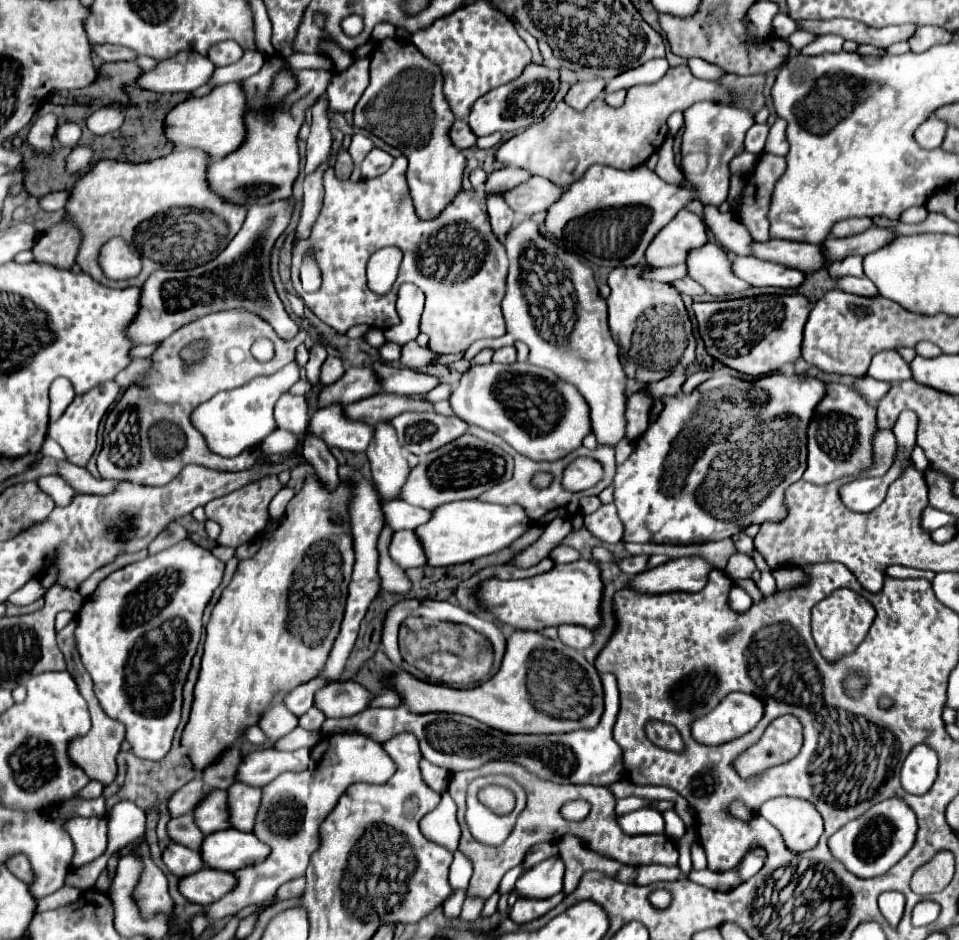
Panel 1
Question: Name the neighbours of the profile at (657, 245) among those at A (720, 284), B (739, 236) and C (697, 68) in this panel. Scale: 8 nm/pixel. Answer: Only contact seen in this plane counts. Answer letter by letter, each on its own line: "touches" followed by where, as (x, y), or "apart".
A: touches (692, 248)
B: touches (704, 222)
C: apart

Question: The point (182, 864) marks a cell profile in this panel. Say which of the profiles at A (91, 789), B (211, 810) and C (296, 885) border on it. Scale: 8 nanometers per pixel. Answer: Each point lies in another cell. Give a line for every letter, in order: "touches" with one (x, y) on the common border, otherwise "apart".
A: apart
B: apart
C: apart

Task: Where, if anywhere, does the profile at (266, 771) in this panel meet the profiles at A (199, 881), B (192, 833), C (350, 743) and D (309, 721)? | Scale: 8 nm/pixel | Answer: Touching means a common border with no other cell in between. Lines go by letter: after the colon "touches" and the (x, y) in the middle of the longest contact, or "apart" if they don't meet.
A: apart
B: apart
C: touches (290, 770)
D: apart

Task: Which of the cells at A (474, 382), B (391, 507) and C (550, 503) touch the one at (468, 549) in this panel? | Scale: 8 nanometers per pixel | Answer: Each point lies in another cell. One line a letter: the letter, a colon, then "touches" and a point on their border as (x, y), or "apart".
A: apart
B: touches (424, 522)
C: touches (508, 505)

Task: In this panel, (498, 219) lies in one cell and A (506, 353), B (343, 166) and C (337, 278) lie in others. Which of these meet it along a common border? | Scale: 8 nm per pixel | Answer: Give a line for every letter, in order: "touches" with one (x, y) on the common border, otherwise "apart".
A: apart
B: apart
C: touches (489, 220)

